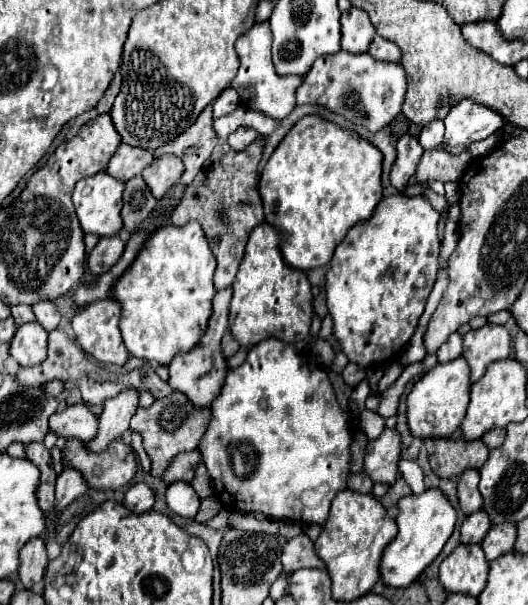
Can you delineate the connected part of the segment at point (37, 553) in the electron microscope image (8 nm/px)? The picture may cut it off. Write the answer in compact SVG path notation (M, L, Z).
M33 537L25 543L21 549L21 565L19 565L19 579L25 585L25 589L31 589L35 583L43 579L45 567L47 567L47 549L45 541L41 537Z

